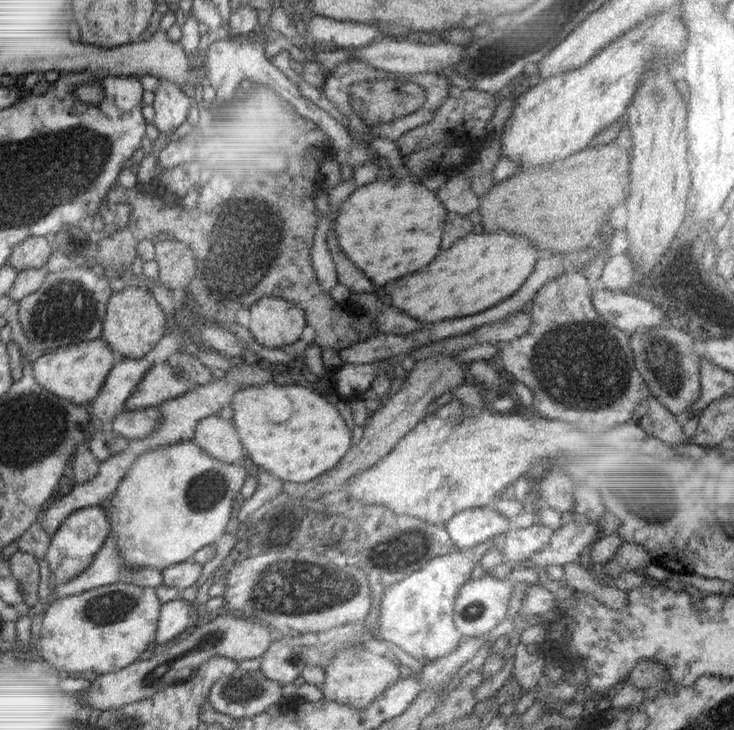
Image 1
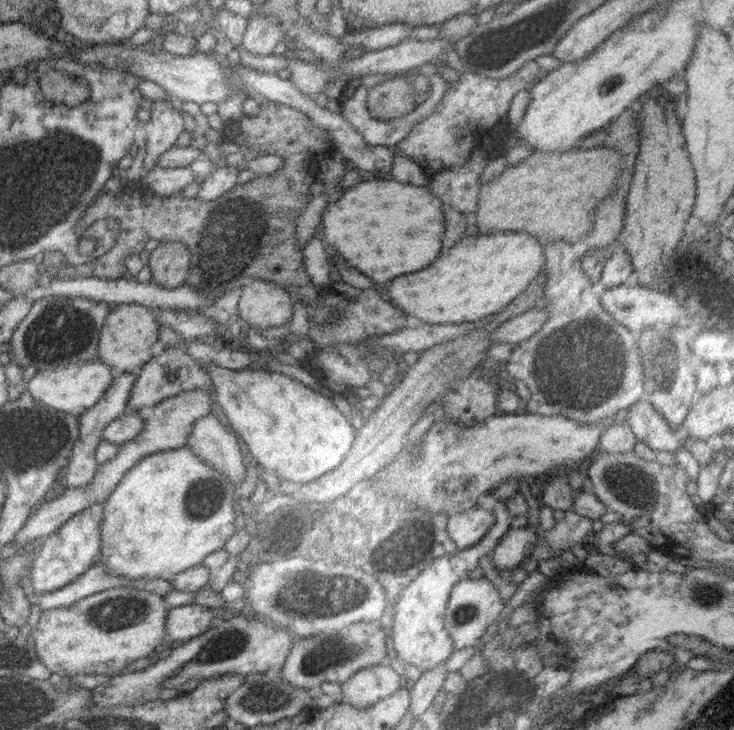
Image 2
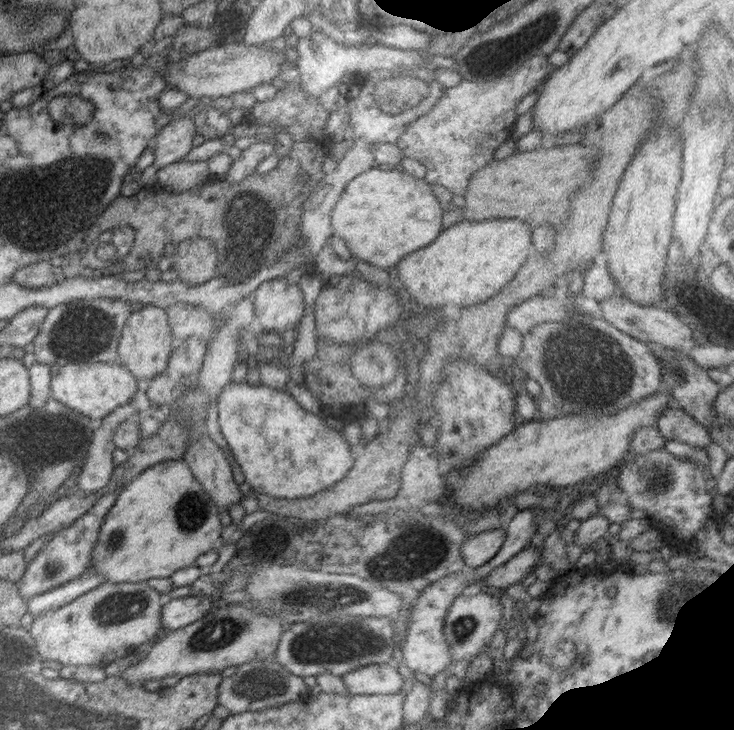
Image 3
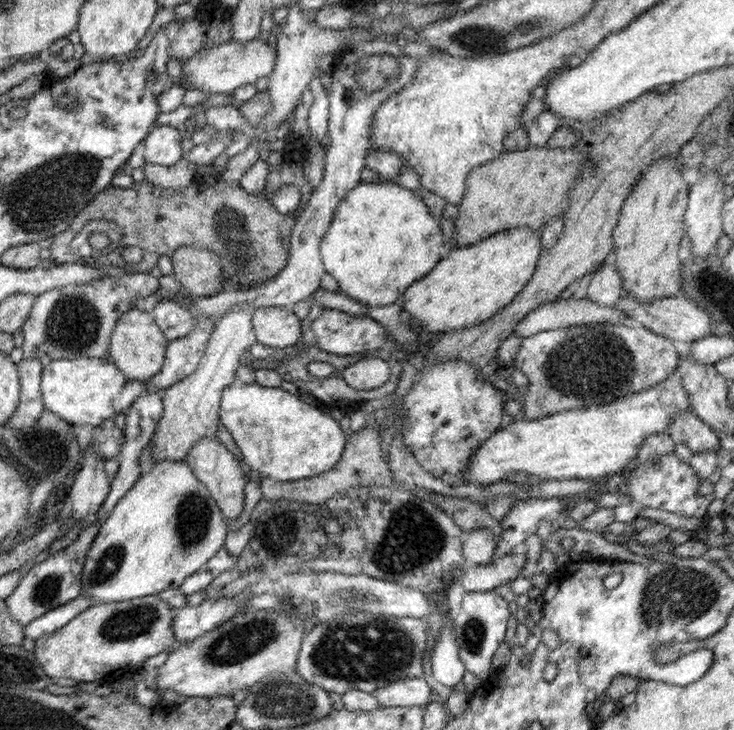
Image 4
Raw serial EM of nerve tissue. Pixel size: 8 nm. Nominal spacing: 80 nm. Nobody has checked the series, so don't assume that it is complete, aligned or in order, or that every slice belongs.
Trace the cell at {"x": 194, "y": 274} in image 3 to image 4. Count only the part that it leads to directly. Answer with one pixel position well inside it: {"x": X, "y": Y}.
{"x": 199, "y": 272}

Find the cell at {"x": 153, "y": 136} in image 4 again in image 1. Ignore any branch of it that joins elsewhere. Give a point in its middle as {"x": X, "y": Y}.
{"x": 171, "y": 106}

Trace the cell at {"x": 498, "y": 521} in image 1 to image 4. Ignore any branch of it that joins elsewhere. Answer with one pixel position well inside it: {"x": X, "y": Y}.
{"x": 481, "y": 549}

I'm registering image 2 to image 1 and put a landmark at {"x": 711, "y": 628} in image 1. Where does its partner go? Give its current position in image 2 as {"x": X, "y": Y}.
{"x": 714, "y": 610}

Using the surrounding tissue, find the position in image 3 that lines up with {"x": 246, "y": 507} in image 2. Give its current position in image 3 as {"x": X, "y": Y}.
{"x": 230, "y": 517}

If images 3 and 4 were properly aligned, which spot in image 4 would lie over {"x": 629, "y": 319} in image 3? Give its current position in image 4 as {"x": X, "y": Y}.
{"x": 638, "y": 309}

